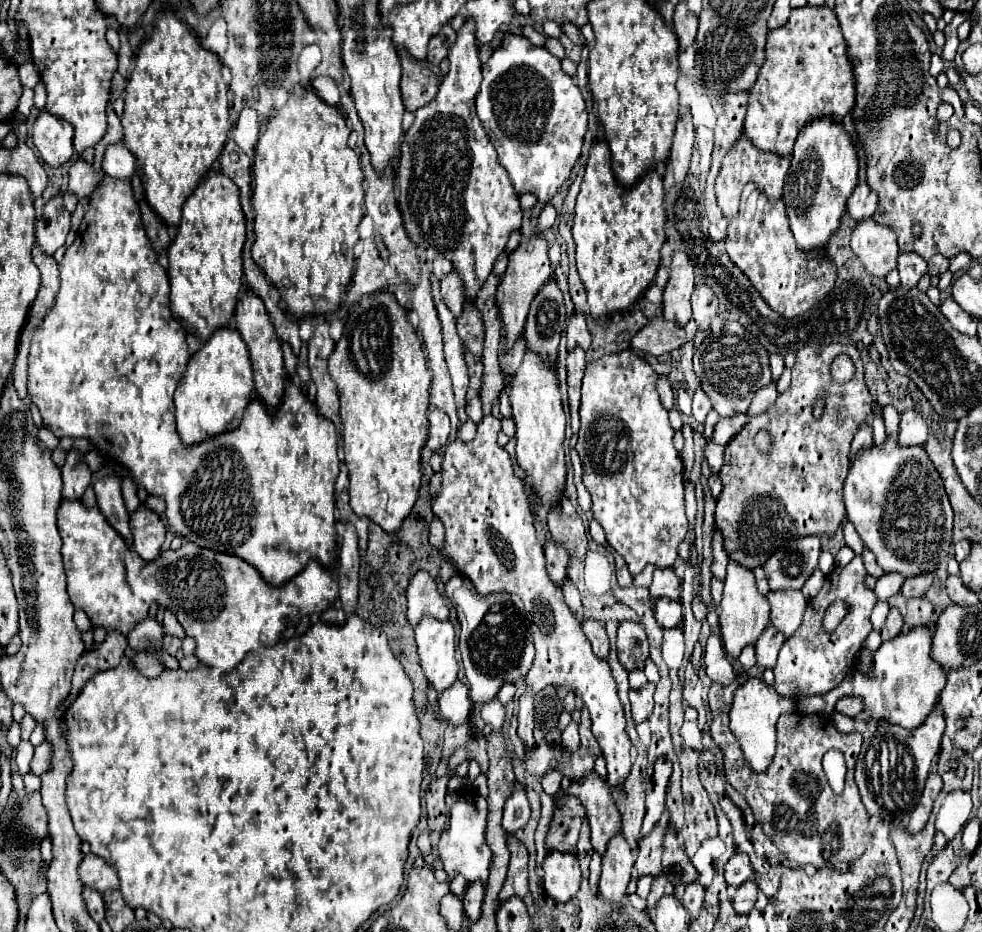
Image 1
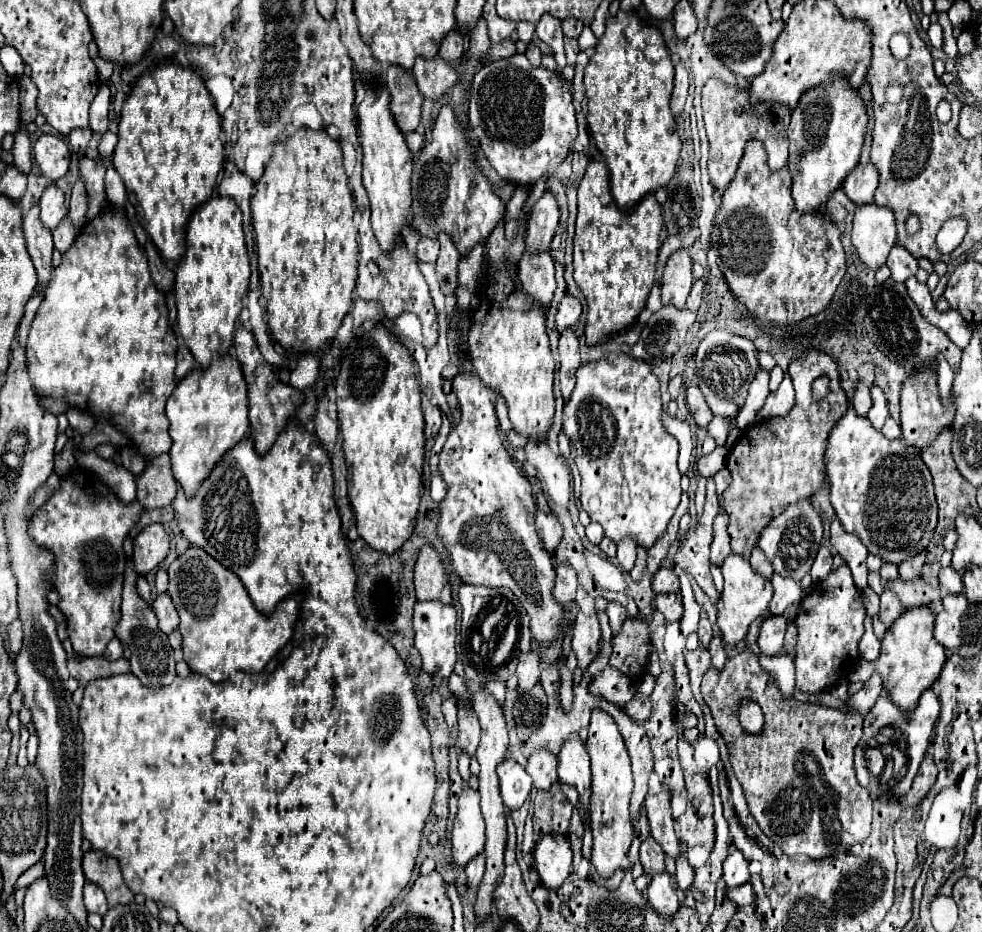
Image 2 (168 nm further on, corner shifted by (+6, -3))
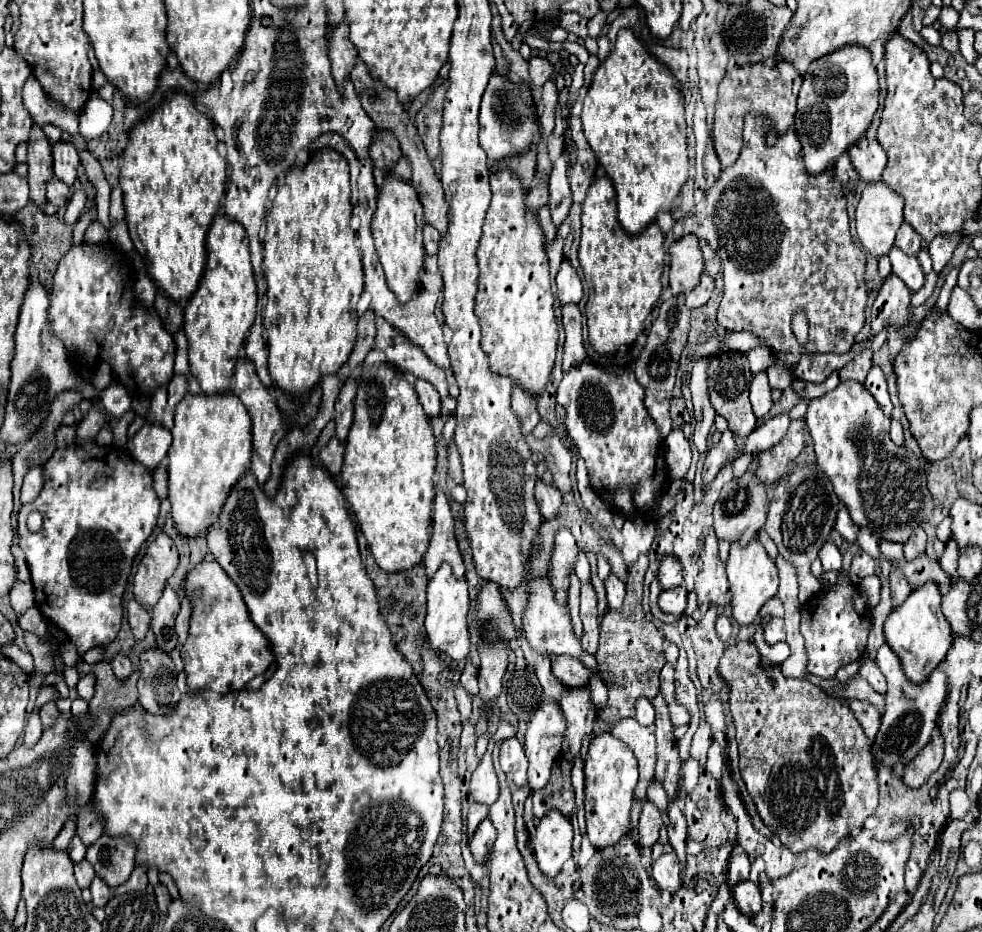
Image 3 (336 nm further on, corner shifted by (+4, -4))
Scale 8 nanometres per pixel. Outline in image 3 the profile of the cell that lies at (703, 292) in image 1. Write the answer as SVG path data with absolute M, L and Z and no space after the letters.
M701 274L699 286L697 286L693 292L687 294L687 306L689 306L691 310L701 308L701 306L705 306L705 304L709 302L711 294L713 294L713 278L707 276L707 274Z

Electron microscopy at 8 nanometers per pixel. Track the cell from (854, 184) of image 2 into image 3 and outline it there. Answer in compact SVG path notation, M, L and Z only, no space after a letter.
M863 136L859 144L855 144L849 150L849 158L861 180L865 180L867 184L881 180L883 168L887 164L887 156L885 150L877 144L877 140L867 140Z

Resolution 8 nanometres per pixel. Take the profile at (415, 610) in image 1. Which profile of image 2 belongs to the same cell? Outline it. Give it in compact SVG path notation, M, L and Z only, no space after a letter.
M427 543L423 545L419 559L415 563L415 591L417 599L441 599L443 603L451 601L451 585L447 581L445 565L437 553L437 549Z

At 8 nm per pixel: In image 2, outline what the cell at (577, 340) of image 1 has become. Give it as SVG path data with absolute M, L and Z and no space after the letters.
M565 291L561 303L559 303L559 311L557 311L557 329L563 331L565 327L573 327L579 321L581 315L581 301L577 297L573 297L569 291Z

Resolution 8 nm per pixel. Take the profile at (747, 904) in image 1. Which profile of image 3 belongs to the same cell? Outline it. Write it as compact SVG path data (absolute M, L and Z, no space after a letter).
M741 882L733 886L733 900L743 914L757 914L761 910L761 892L753 882Z

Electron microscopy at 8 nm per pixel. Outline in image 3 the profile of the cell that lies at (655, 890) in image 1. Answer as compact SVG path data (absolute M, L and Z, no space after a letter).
M645 802L641 820L639 820L639 844L655 846L655 842L659 840L661 826L663 826L663 818L661 818L661 812L657 810L657 806L653 802Z

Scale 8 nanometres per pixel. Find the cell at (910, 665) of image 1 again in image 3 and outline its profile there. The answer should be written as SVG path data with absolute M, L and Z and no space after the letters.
M929 582L923 588L913 590L907 598L907 604L895 608L889 614L889 618L885 620L883 634L891 650L901 660L901 668L907 680L913 684L923 684L931 676L931 672L945 660L945 654L953 642L951 628L941 614L941 594L937 586Z

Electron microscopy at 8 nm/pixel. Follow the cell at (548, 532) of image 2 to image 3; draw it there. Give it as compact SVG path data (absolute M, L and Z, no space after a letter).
M537 480L535 484L535 500L539 504L539 510L545 520L553 520L559 514L561 508L561 492L553 484L543 484Z

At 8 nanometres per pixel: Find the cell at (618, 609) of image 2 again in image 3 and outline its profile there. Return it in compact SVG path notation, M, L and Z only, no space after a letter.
M613 574L609 576L609 580L605 582L605 588L607 588L607 600L609 600L609 606L619 610L623 606L623 598L625 598L625 584L621 580L617 580Z

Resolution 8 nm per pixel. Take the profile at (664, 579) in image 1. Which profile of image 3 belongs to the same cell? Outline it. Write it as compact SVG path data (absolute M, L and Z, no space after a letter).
M663 556L661 558L657 580L659 580L659 584L661 584L663 590L681 586L683 572L681 572L681 564L677 564L677 558L675 556Z

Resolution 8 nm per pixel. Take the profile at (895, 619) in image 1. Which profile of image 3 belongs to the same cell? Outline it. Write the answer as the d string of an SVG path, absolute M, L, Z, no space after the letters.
M893 566L893 570L891 570L891 582L889 584L891 584L893 608L899 608L907 600L907 596L911 594L911 588L909 588L905 576L901 574L901 570L897 566Z

